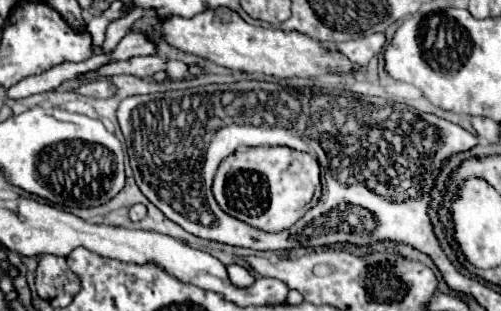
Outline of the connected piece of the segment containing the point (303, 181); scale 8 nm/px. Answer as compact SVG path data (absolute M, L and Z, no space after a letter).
M255 146L255 152L249 148L245 152L231 154L219 164L213 180L213 196L219 208L263 232L283 232L291 228L316 204L320 194L320 165L317 158L287 146Z

